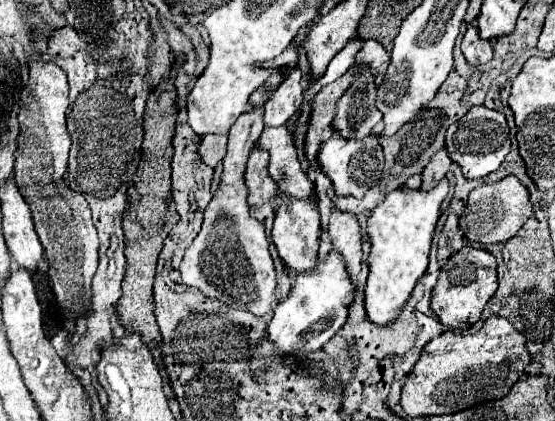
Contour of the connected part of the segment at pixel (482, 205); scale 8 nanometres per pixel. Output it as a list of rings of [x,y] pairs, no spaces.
[[[509,175],[497,183],[485,183],[481,187],[475,187],[469,193],[469,201],[463,217],[459,219],[459,227],[463,229],[463,235],[471,243],[483,243],[483,245],[505,243],[507,239],[517,235],[523,223],[531,217],[531,211],[533,207],[527,189],[521,185],[521,181],[515,175]]]

